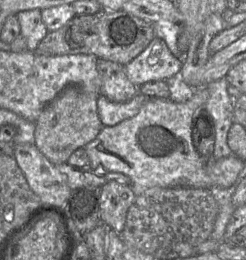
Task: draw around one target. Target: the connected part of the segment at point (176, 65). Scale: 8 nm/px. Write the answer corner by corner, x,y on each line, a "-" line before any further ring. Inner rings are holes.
155,37
131,62
125,65
128,79
137,87
146,82
168,80
182,69
183,58
171,53
164,40

